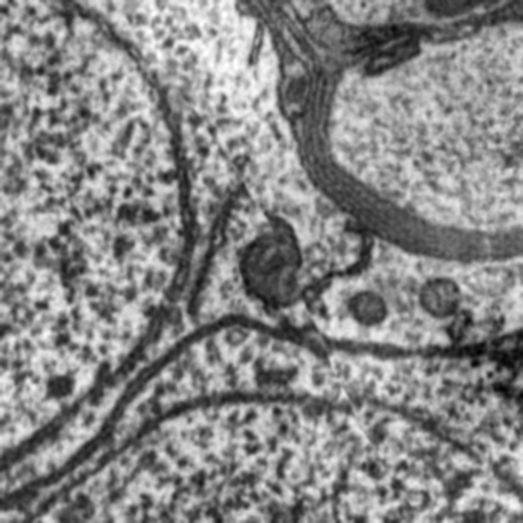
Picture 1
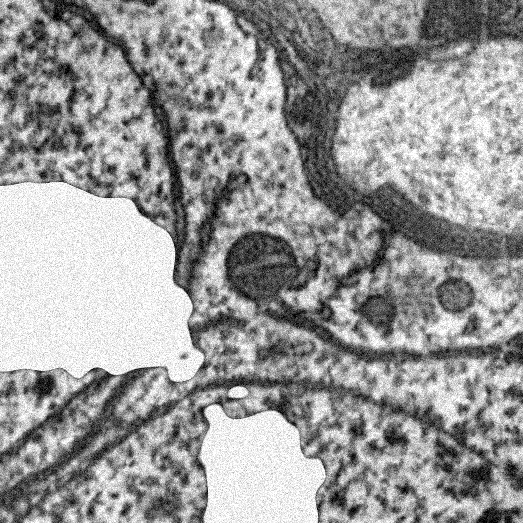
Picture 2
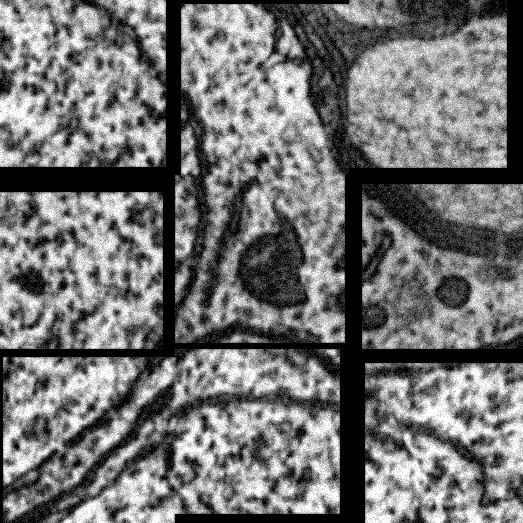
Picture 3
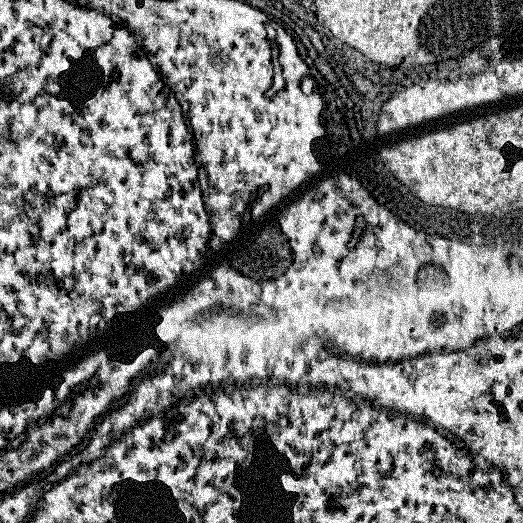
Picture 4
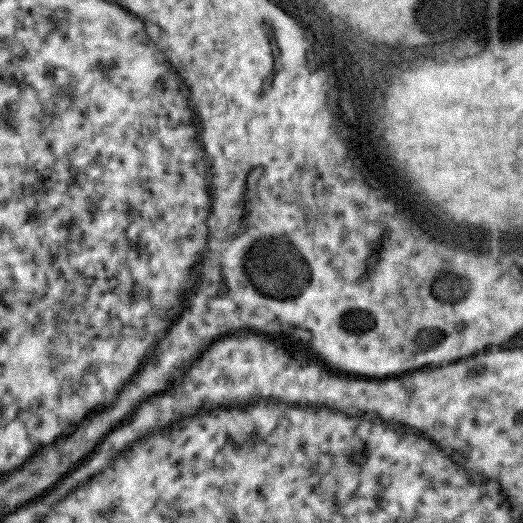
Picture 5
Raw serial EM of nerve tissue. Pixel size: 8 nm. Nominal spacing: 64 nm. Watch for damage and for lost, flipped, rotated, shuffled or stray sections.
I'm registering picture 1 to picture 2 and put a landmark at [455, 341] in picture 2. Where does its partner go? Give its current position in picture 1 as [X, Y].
[440, 339]

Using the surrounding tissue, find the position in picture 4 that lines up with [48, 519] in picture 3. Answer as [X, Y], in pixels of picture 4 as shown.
[40, 484]

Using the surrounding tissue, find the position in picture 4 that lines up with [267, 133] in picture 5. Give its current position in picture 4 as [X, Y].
[269, 151]

